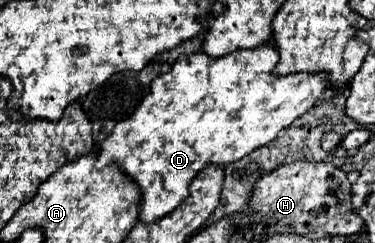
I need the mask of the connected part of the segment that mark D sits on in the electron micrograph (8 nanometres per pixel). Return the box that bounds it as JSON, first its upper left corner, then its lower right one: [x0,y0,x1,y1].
[95,44,329,224]

